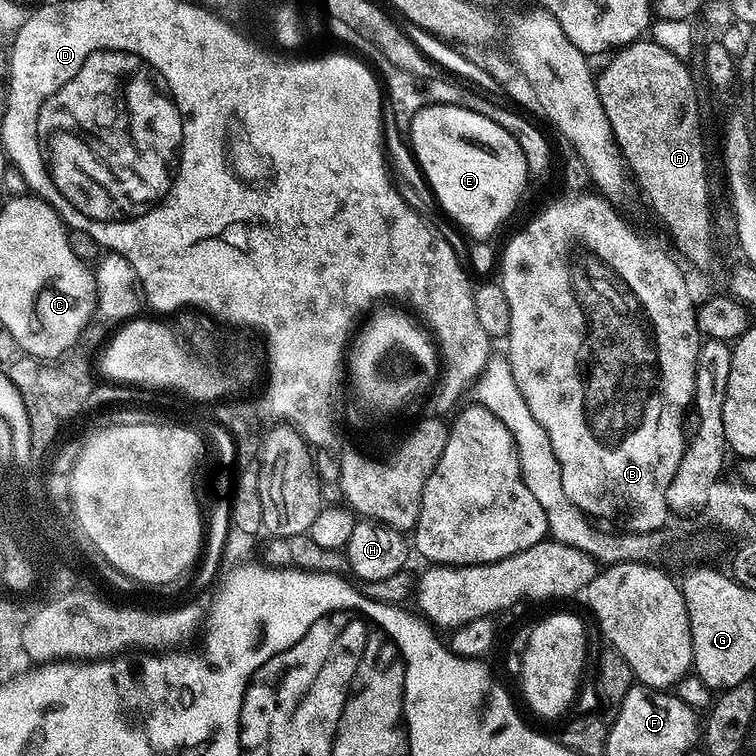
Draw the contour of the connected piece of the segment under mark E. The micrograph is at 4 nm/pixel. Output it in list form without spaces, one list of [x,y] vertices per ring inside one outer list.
[[[431,104],[428,108],[418,110],[413,118],[412,152],[440,203],[440,208],[460,228],[465,228],[476,242],[484,242],[500,228],[503,220],[512,216],[524,187],[530,181],[530,173],[526,166],[526,158],[522,154],[522,146],[514,142],[514,138],[498,122],[490,122],[490,118],[482,118],[482,114],[474,114],[474,110],[459,108],[453,104]]]

